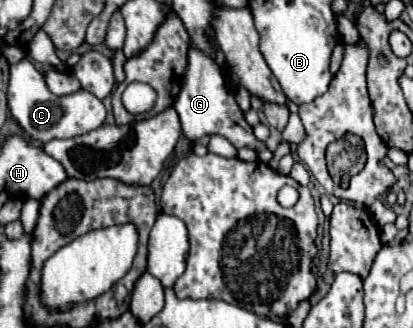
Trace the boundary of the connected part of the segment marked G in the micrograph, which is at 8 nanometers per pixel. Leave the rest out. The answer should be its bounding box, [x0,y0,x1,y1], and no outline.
[173,47,271,163]

